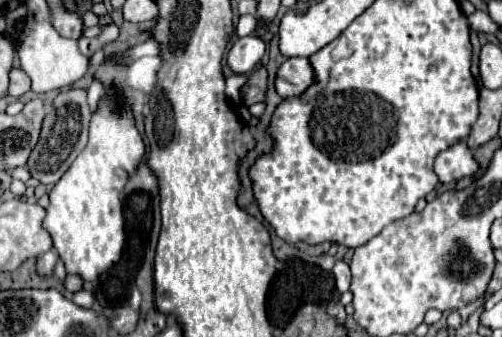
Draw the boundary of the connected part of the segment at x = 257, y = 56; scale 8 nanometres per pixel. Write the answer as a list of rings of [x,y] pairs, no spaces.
[[[241,37],[227,53],[227,67],[237,75],[251,73],[265,55],[265,43],[259,37]]]

